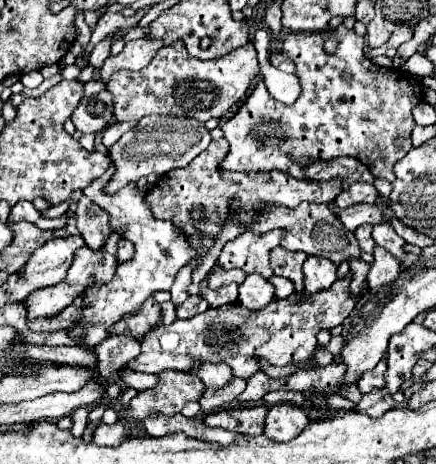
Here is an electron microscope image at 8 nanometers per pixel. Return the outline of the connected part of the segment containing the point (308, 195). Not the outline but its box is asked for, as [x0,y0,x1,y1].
[145,138,342,258]

